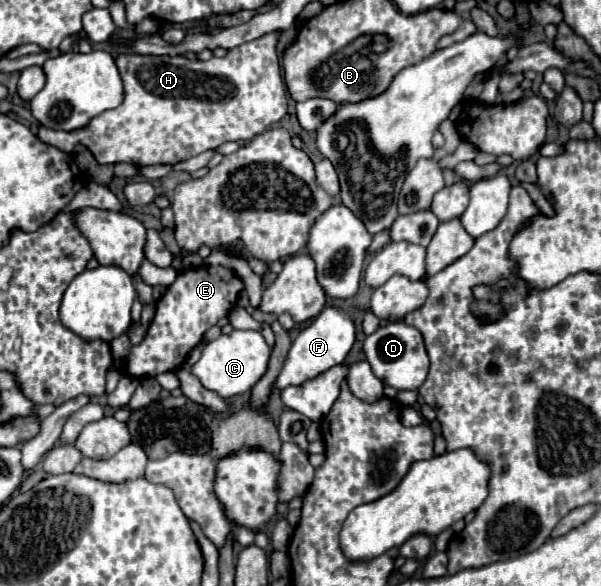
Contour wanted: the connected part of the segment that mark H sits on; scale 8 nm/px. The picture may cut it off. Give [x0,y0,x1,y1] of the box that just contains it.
[39,31,287,167]

